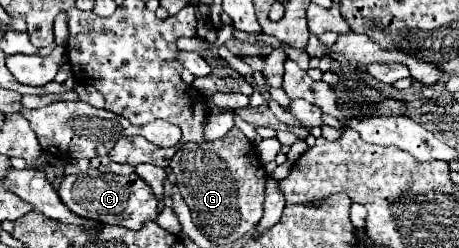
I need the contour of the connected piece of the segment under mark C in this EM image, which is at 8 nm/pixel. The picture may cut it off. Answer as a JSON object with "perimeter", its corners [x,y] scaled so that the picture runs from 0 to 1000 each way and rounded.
{"perimeter":[[[207,685],[142,710],[129,790],[146,839],[181,879],[220,895],[220,903],[259,903],[281,927],[303,927],[320,887],[342,879],[342,798],[325,742],[316,742],[298,702],[255,710],[220,702]]]}

